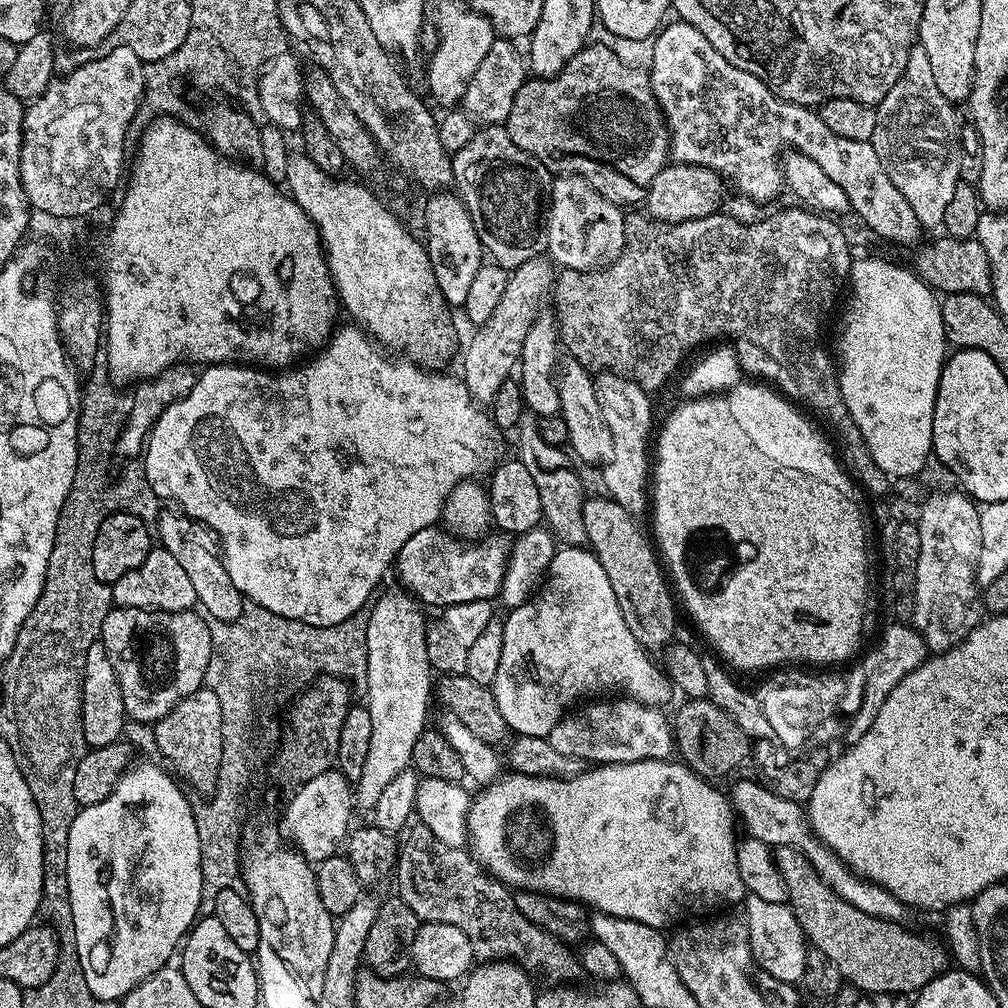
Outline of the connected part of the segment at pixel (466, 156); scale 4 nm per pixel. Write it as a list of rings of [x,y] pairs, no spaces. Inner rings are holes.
[[[498,124],[481,127],[452,156],[455,191],[468,208],[485,253],[507,270],[522,266],[522,262],[545,251],[545,213],[542,206],[540,210],[540,199],[546,196],[543,175],[539,161],[514,146],[507,127]]]

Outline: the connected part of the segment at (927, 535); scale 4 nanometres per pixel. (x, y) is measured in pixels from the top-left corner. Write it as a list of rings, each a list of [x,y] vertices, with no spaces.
[[[955,491],[936,492],[918,508],[922,546],[918,550],[916,582],[910,596],[911,623],[924,637],[932,654],[945,652],[963,642],[982,619],[982,596],[975,577],[982,550],[980,508],[971,496]]]

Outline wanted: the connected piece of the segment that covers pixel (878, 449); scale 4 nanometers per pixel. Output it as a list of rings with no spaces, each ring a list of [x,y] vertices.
[[[853,259],[850,273],[850,292],[852,297],[848,300],[848,313],[844,316],[844,329],[840,332],[840,360],[838,356],[838,379],[842,398],[846,402],[846,410],[850,410],[850,418],[862,430],[862,438],[866,438],[866,446],[870,446],[870,454],[874,458],[877,466],[888,475],[889,478],[898,476],[919,477],[920,471],[924,468],[928,456],[933,455],[932,450],[932,427],[934,426],[934,402],[936,401],[936,391],[940,381],[940,371],[944,369],[946,359],[946,341],[944,339],[944,323],[940,313],[941,301],[937,293],[929,288],[919,275],[911,267],[899,268],[896,264],[891,264],[888,260],[860,260]]]

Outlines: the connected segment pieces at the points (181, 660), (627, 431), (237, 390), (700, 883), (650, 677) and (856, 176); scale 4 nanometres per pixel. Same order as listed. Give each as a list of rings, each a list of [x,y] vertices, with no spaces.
[[[116,606],[106,614],[100,627],[100,640],[114,666],[114,674],[122,690],[124,714],[129,721],[141,720],[148,726],[155,725],[167,712],[174,710],[178,702],[194,694],[203,685],[206,666],[210,662],[211,638],[204,616],[195,616],[194,613],[192,610],[162,612],[151,608]]]
[[[604,372],[595,377],[596,393],[598,394],[598,410],[602,410],[602,418],[606,418],[606,426],[612,435],[612,445],[614,454],[603,465],[604,488],[613,500],[617,500],[627,512],[633,516],[643,517],[644,507],[650,504],[650,440],[648,435],[652,432],[652,400],[653,397],[640,388],[632,380],[627,380],[625,376],[618,376],[613,372]]]
[[[359,327],[344,328],[331,337],[330,343],[319,353],[317,360],[309,359],[303,366],[293,367],[291,370],[280,370],[273,374],[268,370],[261,370],[255,366],[237,366],[234,364],[217,364],[208,366],[203,369],[196,377],[196,385],[186,398],[182,398],[173,405],[168,415],[164,416],[160,421],[160,427],[156,429],[156,435],[153,436],[151,452],[149,452],[148,472],[151,476],[152,484],[155,484],[160,493],[169,493],[176,496],[176,499],[183,500],[187,505],[188,511],[194,514],[194,518],[200,523],[205,524],[207,528],[211,528],[218,537],[218,543],[222,549],[222,559],[226,570],[230,574],[230,582],[234,582],[234,586],[238,586],[241,596],[247,598],[251,603],[262,606],[274,614],[281,615],[282,618],[290,618],[292,620],[300,620],[310,627],[330,627],[336,626],[340,622],[346,622],[354,613],[363,607],[368,601],[373,599],[376,587],[380,584],[380,579],[387,574],[395,565],[396,558],[399,556],[402,546],[406,546],[406,542],[410,542],[410,538],[414,538],[414,534],[418,534],[418,530],[426,530],[433,527],[441,519],[444,511],[444,503],[447,498],[461,484],[471,481],[472,476],[476,476],[488,463],[491,465],[497,459],[496,456],[496,435],[498,429],[492,422],[492,417],[487,411],[484,412],[479,403],[473,402],[468,395],[468,387],[463,379],[452,376],[440,376],[444,374],[431,374],[429,371],[423,370],[412,362],[403,362],[404,364],[391,364],[386,357],[380,356],[381,349]]]
[[[669,758],[667,760],[639,760],[625,764],[602,764],[589,767],[582,774],[567,778],[511,775],[505,780],[502,778],[492,780],[485,787],[488,789],[480,797],[476,796],[471,801],[471,808],[467,811],[466,837],[467,843],[469,845],[472,843],[470,852],[476,863],[484,869],[487,875],[499,880],[502,884],[507,884],[509,889],[539,892],[542,896],[555,896],[562,900],[570,900],[581,906],[587,906],[589,909],[596,908],[592,910],[606,916],[630,918],[634,922],[642,922],[646,926],[661,930],[668,930],[681,922],[703,917],[705,915],[703,912],[707,908],[720,908],[724,903],[732,904],[735,900],[740,902],[745,899],[746,889],[739,876],[738,862],[736,861],[738,820],[734,815],[731,799],[725,793],[723,796],[716,789],[715,783],[696,775],[687,764]]]
[[[564,546],[553,554],[547,575],[547,579],[541,583],[532,599],[528,600],[522,606],[511,609],[504,620],[502,662],[498,662],[498,674],[494,678],[491,689],[494,698],[498,702],[498,710],[502,710],[502,718],[508,723],[509,729],[511,729],[516,736],[548,737],[550,730],[554,730],[556,723],[566,715],[573,705],[583,701],[585,698],[600,698],[605,694],[619,694],[621,697],[637,700],[638,703],[649,706],[664,706],[664,703],[671,698],[672,692],[674,693],[674,685],[672,681],[668,679],[663,667],[661,667],[657,661],[655,664],[655,662],[648,657],[651,655],[649,655],[646,649],[634,638],[634,634],[630,634],[630,626],[626,626],[626,618],[622,618],[622,610],[618,606],[618,598],[614,598],[614,589],[610,587],[610,578],[606,578],[606,570],[602,570],[602,562],[598,562],[598,558],[587,547]]]
[[[838,135],[836,144],[828,144],[828,148],[824,148],[824,156],[828,156],[828,160],[824,160],[820,168],[847,192],[853,213],[856,212],[876,235],[902,246],[917,242],[920,232],[922,233],[920,220],[902,192],[894,186],[871,141],[842,138]]]

